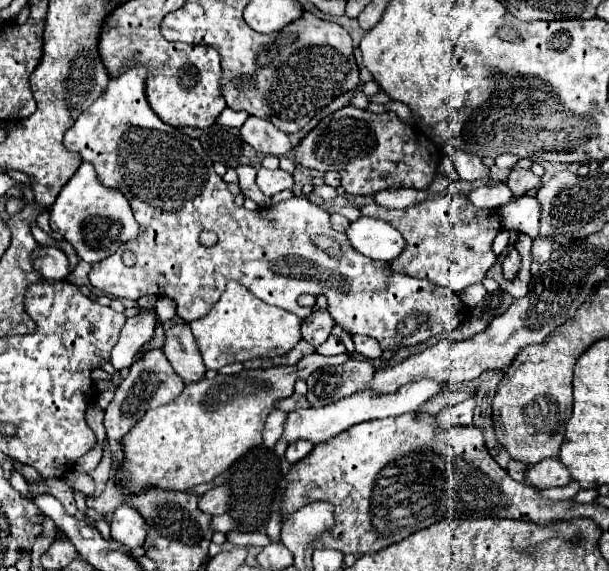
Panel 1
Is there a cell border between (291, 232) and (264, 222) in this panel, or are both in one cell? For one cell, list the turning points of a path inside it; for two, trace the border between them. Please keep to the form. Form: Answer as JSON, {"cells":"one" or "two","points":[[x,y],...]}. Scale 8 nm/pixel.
{"cells":"one","points":[[277,233]]}

